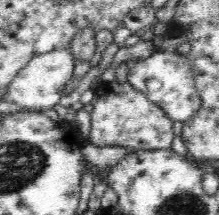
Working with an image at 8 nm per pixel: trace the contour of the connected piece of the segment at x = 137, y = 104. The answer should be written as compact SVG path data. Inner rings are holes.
M116 81L101 82L94 90L94 97L91 103L94 110L90 114L92 126L87 143L95 146L121 146L122 148L131 148L134 152L171 149L174 139L174 121L165 114L159 104L155 104L145 93L135 89L129 81L121 83Z

